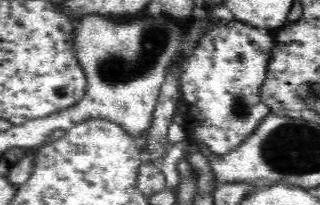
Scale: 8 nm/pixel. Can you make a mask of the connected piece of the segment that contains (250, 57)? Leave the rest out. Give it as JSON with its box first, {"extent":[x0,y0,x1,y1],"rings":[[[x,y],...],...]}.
{"extent":[180,19,274,154],"rings":[[[235,19],[227,22],[213,22],[194,46],[188,60],[180,72],[181,95],[186,100],[187,110],[196,118],[194,134],[187,132],[187,138],[193,142],[204,142],[214,154],[228,154],[236,150],[271,113],[264,104],[260,92],[267,80],[268,63],[272,57],[274,38],[266,34],[266,29],[246,26]]]}

